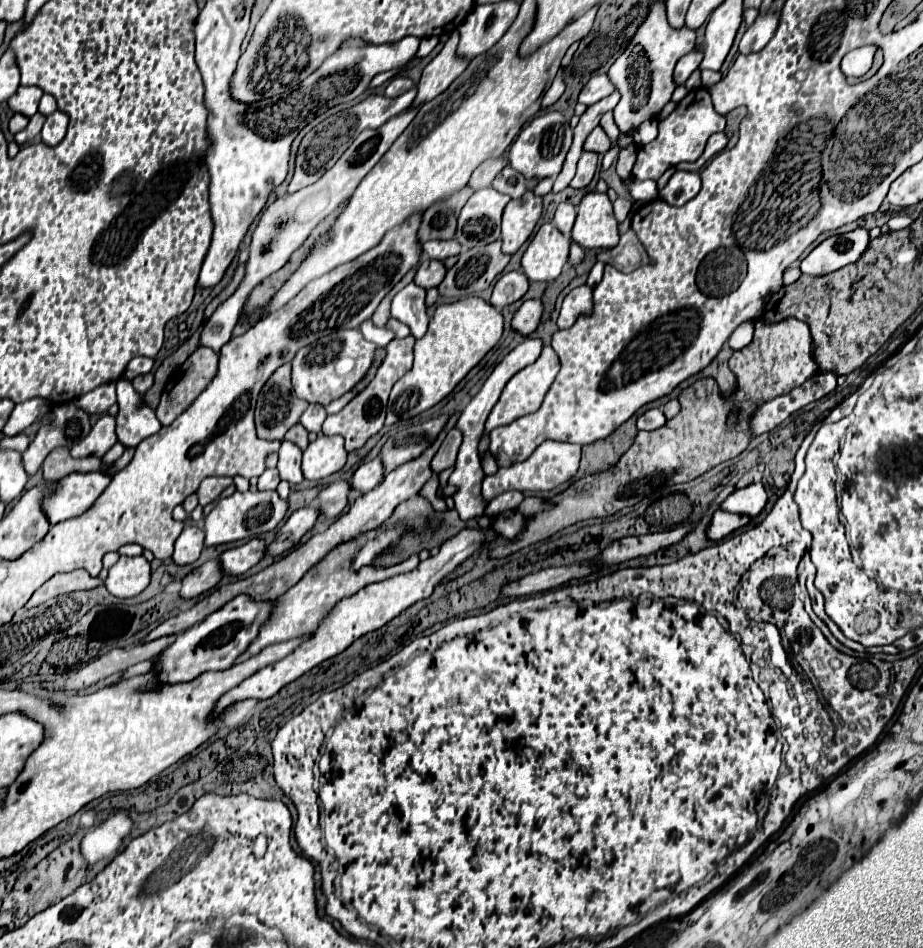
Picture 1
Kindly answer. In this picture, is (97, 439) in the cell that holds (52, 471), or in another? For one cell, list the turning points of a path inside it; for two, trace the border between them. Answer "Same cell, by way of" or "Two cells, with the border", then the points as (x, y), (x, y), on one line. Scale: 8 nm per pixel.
Two cells, with the border (69, 447), (69, 453), (72, 455), (72, 458), (82, 459), (87, 458), (88, 456), (97, 456), (102, 458)

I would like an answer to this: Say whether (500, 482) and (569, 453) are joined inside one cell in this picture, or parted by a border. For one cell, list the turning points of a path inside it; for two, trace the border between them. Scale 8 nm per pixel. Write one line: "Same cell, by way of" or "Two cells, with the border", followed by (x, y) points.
Same cell, by way of (510, 475), (514, 483), (525, 485)

